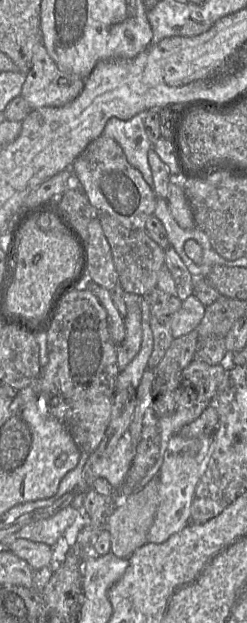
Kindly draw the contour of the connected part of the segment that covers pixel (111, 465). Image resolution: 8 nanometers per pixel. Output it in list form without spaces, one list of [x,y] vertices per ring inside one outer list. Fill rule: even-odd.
[[[125,432],[113,452],[93,467],[93,479],[104,478],[117,490],[125,481],[134,457],[131,436]]]

